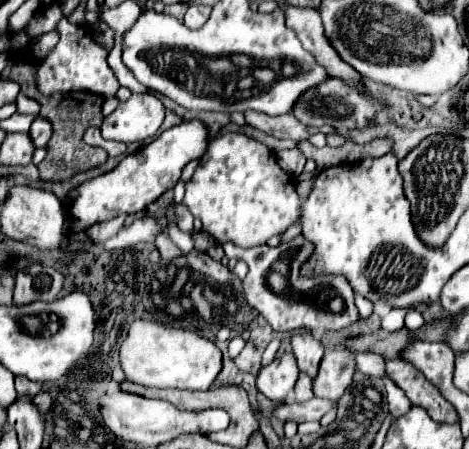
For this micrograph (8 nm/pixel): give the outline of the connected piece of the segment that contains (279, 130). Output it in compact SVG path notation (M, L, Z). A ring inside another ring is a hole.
M247 109L243 115L245 115L245 121L249 125L253 125L253 127L257 127L257 129L261 129L261 131L277 137L277 139L295 139L295 141L301 141L301 139L309 139L317 131L321 131L321 133L333 131L331 125L321 127L321 129L311 129L311 127L299 123L291 113L271 117L271 115Z

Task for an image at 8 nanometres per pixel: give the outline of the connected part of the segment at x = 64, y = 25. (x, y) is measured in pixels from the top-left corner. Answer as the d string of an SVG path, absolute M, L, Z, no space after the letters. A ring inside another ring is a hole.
M61 19L57 25L61 41L57 47L37 65L37 85L45 95L57 91L97 91L105 97L111 97L119 89L119 81L111 67L107 65L107 51L93 41L91 25L71 25L67 19Z

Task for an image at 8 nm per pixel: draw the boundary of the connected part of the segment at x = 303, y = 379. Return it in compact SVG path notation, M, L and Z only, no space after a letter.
M299 375L297 379L297 385L295 385L295 401L303 403L307 399L313 399L315 393L313 393L313 381L307 377L307 375Z

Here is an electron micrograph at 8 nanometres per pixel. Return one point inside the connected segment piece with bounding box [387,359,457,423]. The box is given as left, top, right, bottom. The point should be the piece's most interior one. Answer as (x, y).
(408, 377)

